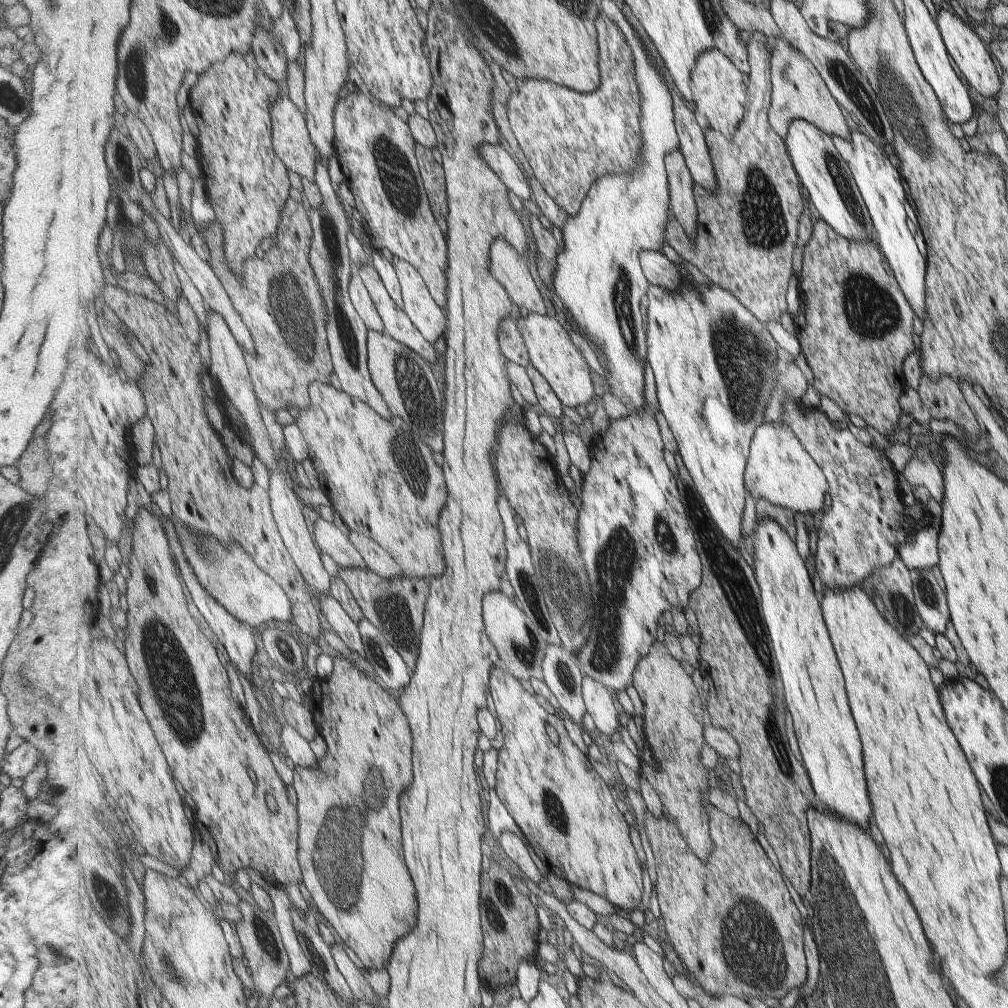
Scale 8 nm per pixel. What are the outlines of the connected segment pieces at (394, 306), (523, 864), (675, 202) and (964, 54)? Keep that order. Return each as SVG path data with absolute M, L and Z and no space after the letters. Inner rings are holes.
M367 262L357 268L363 282L367 285L373 302L383 319L387 334L407 345L429 362L437 362L439 354L433 344L429 344L424 334L413 324L403 309L393 300L387 290L377 267Z
M512 832L503 833L500 838L500 846L502 847L501 853L504 853L510 861L515 863L526 876L537 882L535 887L541 887L544 884L545 879L541 876L537 864L533 862L533 856L527 848L527 841L522 835L517 836Z
M680 148L668 154L666 169L670 182L671 216L675 216L685 234L695 242L699 227L699 210L694 195L696 182Z
M941 9L937 15L937 24L940 27L941 38L944 47L947 49L949 56L956 61L957 68L960 68L961 76L965 77L969 86L979 92L981 96L994 97L1000 89L999 76L995 71L995 66L989 57L990 52L987 52L977 35L962 22L962 20L944 9Z

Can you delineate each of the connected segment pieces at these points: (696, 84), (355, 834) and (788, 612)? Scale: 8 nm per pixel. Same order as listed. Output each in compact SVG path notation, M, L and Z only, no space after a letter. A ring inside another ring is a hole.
M718 49L704 52L697 61L692 74L692 89L696 98L697 110L708 120L710 127L722 132L727 138L734 138L738 124L744 117L746 85L737 66Z
M339 656L335 658L335 666L333 674L327 678L316 677L311 684L307 685L308 692L311 698L314 699L317 709L321 712L322 716L315 716L315 722L317 722L318 732L327 744L327 755L320 759L321 767L307 768L299 765L295 766L293 770L293 787L297 792L298 807L299 807L299 821L300 821L300 840L298 857L300 865L302 866L302 873L304 883L307 888L311 890L313 894L313 900L317 902L319 910L325 914L325 918L337 928L337 932L341 936L345 936L345 930L343 930L343 924L341 924L341 918L339 918L339 908L353 908L359 900L359 908L365 910L363 916L367 916L367 926L381 938L383 934L389 936L393 934L393 942L409 932L415 930L417 926L417 890L415 890L415 884L413 884L413 878L409 874L409 868L405 864L405 850L403 850L403 834L401 834L401 812L399 812L399 798L401 794L409 788L409 784L413 784L413 734L411 734L411 728L409 728L409 720L407 720L407 714L403 712L403 708L399 706L399 700L393 698L393 694L389 694L383 686L379 686L373 678L366 676L355 664L349 662L347 658Z
M759 520L752 541L760 609L810 785L825 809L867 830L871 808L861 766L861 744L847 706L841 670L805 564L795 550L793 538L777 521Z

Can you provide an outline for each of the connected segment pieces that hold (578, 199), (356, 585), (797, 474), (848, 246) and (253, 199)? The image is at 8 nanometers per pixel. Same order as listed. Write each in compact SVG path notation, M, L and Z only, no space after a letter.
M601 13L600 19L597 20L598 39L600 40L600 73L602 82L600 87L595 92L577 92L576 90L558 85L551 80L518 80L517 91L512 93L510 101L508 102L508 115L511 126L513 127L515 136L518 138L519 144L529 160L531 168L533 168L536 177L547 191L547 194L564 208L571 217L576 217L581 212L584 200L588 198L589 191L592 186L601 178L607 175L631 175L640 164L642 160L642 150L644 146L644 134L642 131L642 94L640 91L640 84L636 77L636 60L634 54L630 49L626 34L623 29L613 22L605 13Z
M368 566L365 568L338 567L337 575L342 578L353 591L358 600L364 616L367 617L384 637L397 648L397 652L403 656L407 666L411 670L417 668L417 656L419 656L419 642L421 642L421 626L423 626L423 612L425 604L429 600L429 580L411 580L411 578L399 578L392 581L380 577Z
M763 422L755 429L745 467L745 490L754 501L763 499L773 506L790 510L793 514L797 512L810 517L825 509L823 496L827 489L823 472L785 423Z
M822 219L817 220L813 225L811 238L802 249L802 257L799 258L798 272L798 288L802 297L802 307L799 309L797 317L793 318L796 330L796 338L800 344L800 351L803 354L813 375L813 390L818 394L827 396L839 406L844 414L855 414L859 416L866 425L875 428L881 436L888 442L887 449L891 444L897 443L901 433L899 433L897 424L901 424L901 416L905 416L905 412L901 411L901 392L905 392L905 360L909 360L909 356L913 356L913 352L917 352L917 334L913 332L913 324L917 324L916 312L912 311L912 306L901 292L900 285L897 284L896 276L893 276L892 269L889 268L888 260L885 260L884 252L880 251L878 244L865 239L846 239L845 236L839 236Z
M253 50L247 55L234 51L225 61L215 63L198 77L197 84L191 88L189 94L189 102L199 126L197 159L218 216L217 221L224 226L229 271L241 278L244 273L244 260L255 256L257 246L265 238L277 234L281 210L289 200L289 172L285 163L275 154L271 140L272 104L282 95L282 89L277 81L261 70Z

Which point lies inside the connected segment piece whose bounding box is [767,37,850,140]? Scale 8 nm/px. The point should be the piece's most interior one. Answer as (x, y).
(798, 92)

